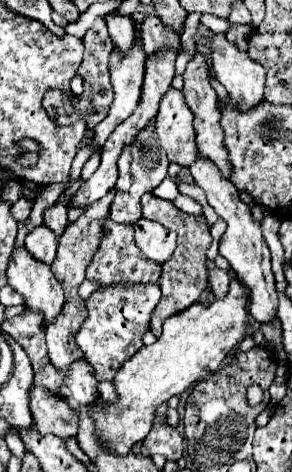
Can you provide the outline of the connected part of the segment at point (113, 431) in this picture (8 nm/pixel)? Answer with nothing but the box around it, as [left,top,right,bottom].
[94,279,250,455]

